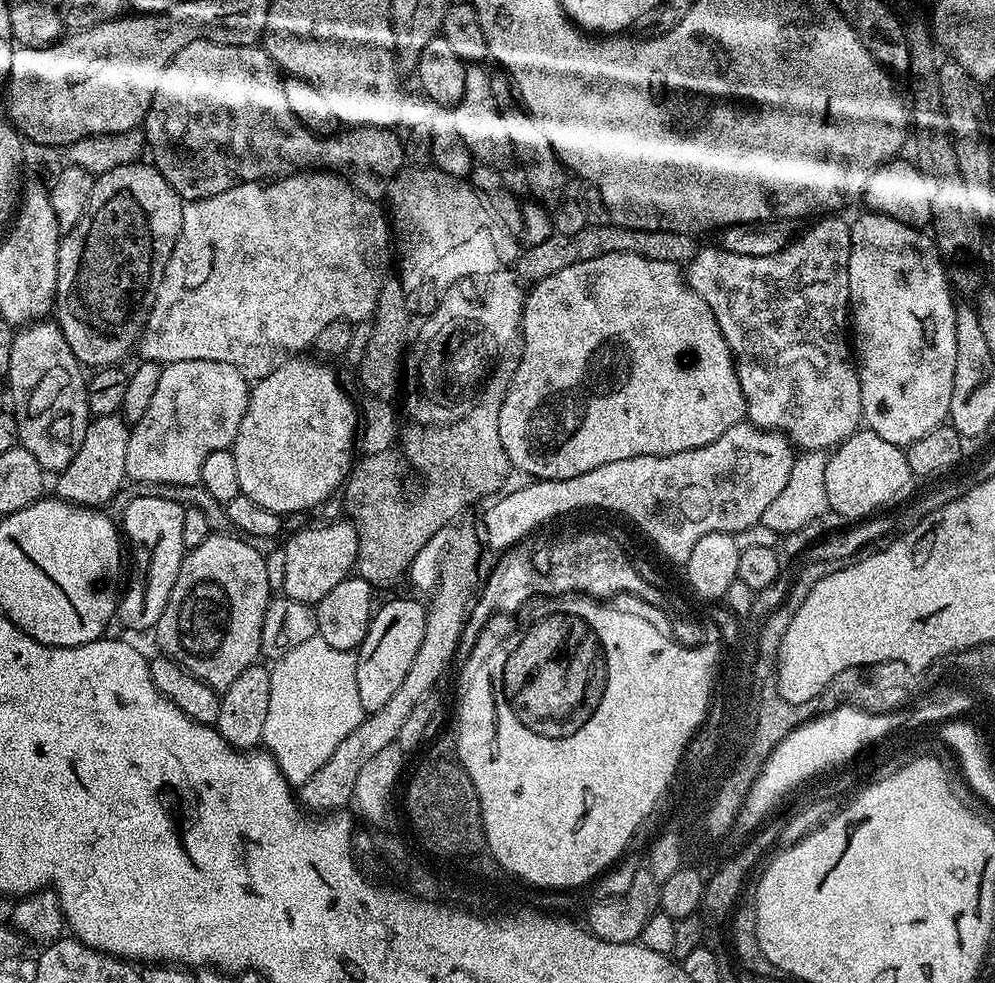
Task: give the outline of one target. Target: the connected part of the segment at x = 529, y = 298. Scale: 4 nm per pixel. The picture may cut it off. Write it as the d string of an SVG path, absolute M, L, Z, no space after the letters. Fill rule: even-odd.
M629 252L602 254L586 262L574 262L558 270L558 274L550 274L535 281L527 289L519 331L522 333L522 340L524 338L524 345L520 348L520 360L515 361L516 373L512 375L506 398L502 402L502 410L498 414L498 434L502 438L509 465L515 471L517 468L518 471L525 472L528 478L578 478L578 474L586 474L586 470L598 470L598 466L606 466L606 462L622 462L622 458L669 456L682 450L694 450L714 442L714 438L722 438L722 434L726 434L730 426L745 419L744 395L730 346L726 338L722 338L722 330L718 330L718 322L710 306L706 306L706 302L702 302L700 295L689 286L679 264L658 262Z

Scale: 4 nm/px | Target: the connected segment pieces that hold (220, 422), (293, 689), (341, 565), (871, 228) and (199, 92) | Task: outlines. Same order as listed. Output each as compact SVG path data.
M213 360L174 362L160 369L158 390L146 414L131 425L126 470L133 480L199 484L202 462L214 450L231 448L248 405L249 381L234 366Z
M319 634L275 661L269 669L270 703L263 726L263 747L271 753L291 785L305 784L329 761L339 744L366 715L359 701L357 662L353 652L334 650Z
M347 519L337 524L320 524L317 528L305 526L291 533L292 537L282 545L286 558L286 578L283 595L300 602L315 606L338 582L353 575L358 554L358 534L355 524Z
M865 211L865 216L860 216L851 221L850 227L850 336L854 341L854 360L858 365L860 374L860 389L862 390L863 423L878 438L886 438L886 442L907 446L918 442L930 430L941 427L948 420L950 398L954 394L954 366L958 366L958 334L956 333L956 309L952 304L954 289L950 283L949 273L946 271L945 261L940 251L936 249L933 237L925 234L919 228L911 228L908 224L898 222L889 216L882 216L878 212Z
M199 40L182 46L162 70L162 78L158 78L142 129L150 156L152 152L151 163L185 202L214 198L214 194L239 184L267 182L317 167L316 133L302 126L290 106L286 106L284 80L268 53L251 44L230 46Z

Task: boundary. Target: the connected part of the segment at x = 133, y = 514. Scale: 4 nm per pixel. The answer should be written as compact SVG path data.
M139 496L130 502L122 519L122 532L126 544L132 547L132 573L128 576L128 589L123 589L118 600L118 620L121 620L132 632L144 632L155 629L158 618L162 618L162 610L166 610L166 602L170 598L170 590L174 590L174 582L178 578L178 570L184 561L185 546L182 542L182 518L185 506L165 498Z

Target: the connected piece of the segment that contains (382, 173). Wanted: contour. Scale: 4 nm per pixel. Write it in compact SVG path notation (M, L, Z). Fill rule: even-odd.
M362 128L355 134L357 135L356 140L352 136L337 135L335 138L328 138L323 141L323 167L343 176L353 188L357 188L368 199L379 201L380 195L383 197L389 191L390 183L405 167L404 145L401 137L396 137L397 133L390 128ZM355 144L356 164L352 164L348 155L351 154Z

